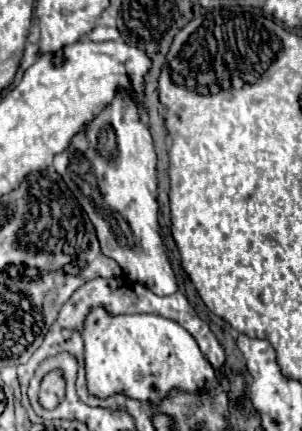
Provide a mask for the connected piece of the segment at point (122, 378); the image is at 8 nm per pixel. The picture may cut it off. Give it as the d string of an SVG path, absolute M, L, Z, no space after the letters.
M94 306L86 314L82 338L84 338L84 360L86 360L88 390L94 396L106 398L114 392L124 392L124 394L128 394L136 400L158 402L172 388L196 392L200 388L216 386L214 368L202 356L192 334L186 332L178 322L168 320L164 316L158 316L158 314L118 314L118 316L114 316L104 306Z

